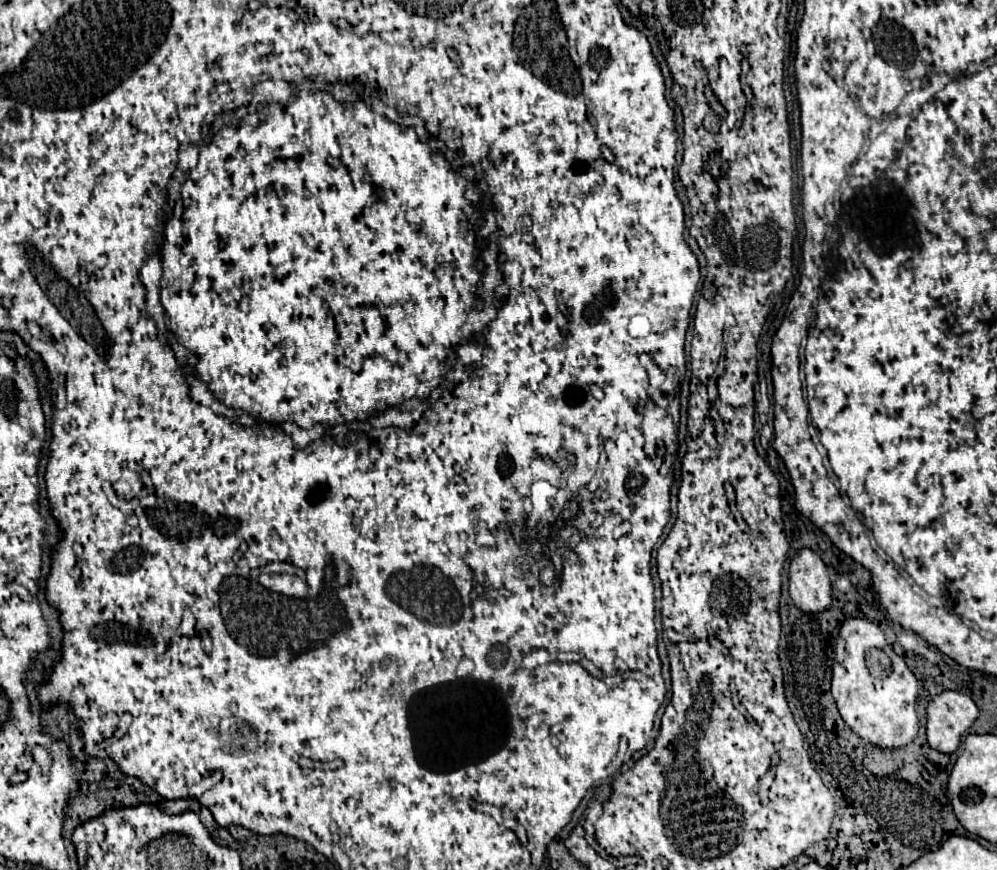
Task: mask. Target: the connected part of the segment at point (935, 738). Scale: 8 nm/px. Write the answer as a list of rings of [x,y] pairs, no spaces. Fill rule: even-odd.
[[[943,691],[927,705],[927,741],[935,751],[953,753],[961,735],[975,723],[979,709],[969,695]]]

